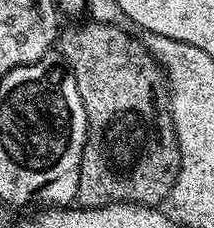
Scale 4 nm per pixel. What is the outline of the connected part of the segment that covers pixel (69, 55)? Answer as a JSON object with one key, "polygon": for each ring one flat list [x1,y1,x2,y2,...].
{"polygon":[[86,21,83,27,70,27,67,31,65,28,60,35,60,54,70,72,76,77,76,89,80,89,80,101,84,101,86,114,86,144,80,161,80,181,76,200,79,207,107,207,113,203,137,203,140,207,158,207,165,199,167,202,171,198,180,169,180,149,170,115,170,90,167,87,166,73,161,64,150,55,141,38,133,39,128,32,122,30,124,29,121,26]]}

